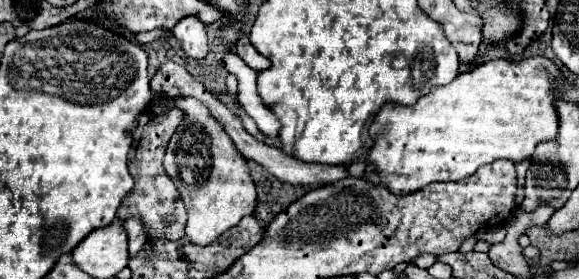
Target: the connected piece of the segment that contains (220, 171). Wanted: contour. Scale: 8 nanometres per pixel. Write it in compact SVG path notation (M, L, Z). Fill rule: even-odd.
M174 98L174 102L186 114L186 118L166 148L164 170L174 180L186 206L186 238L192 244L208 246L222 232L236 226L242 216L254 212L256 184L244 156L236 150L222 124L212 118L208 108L196 98Z

